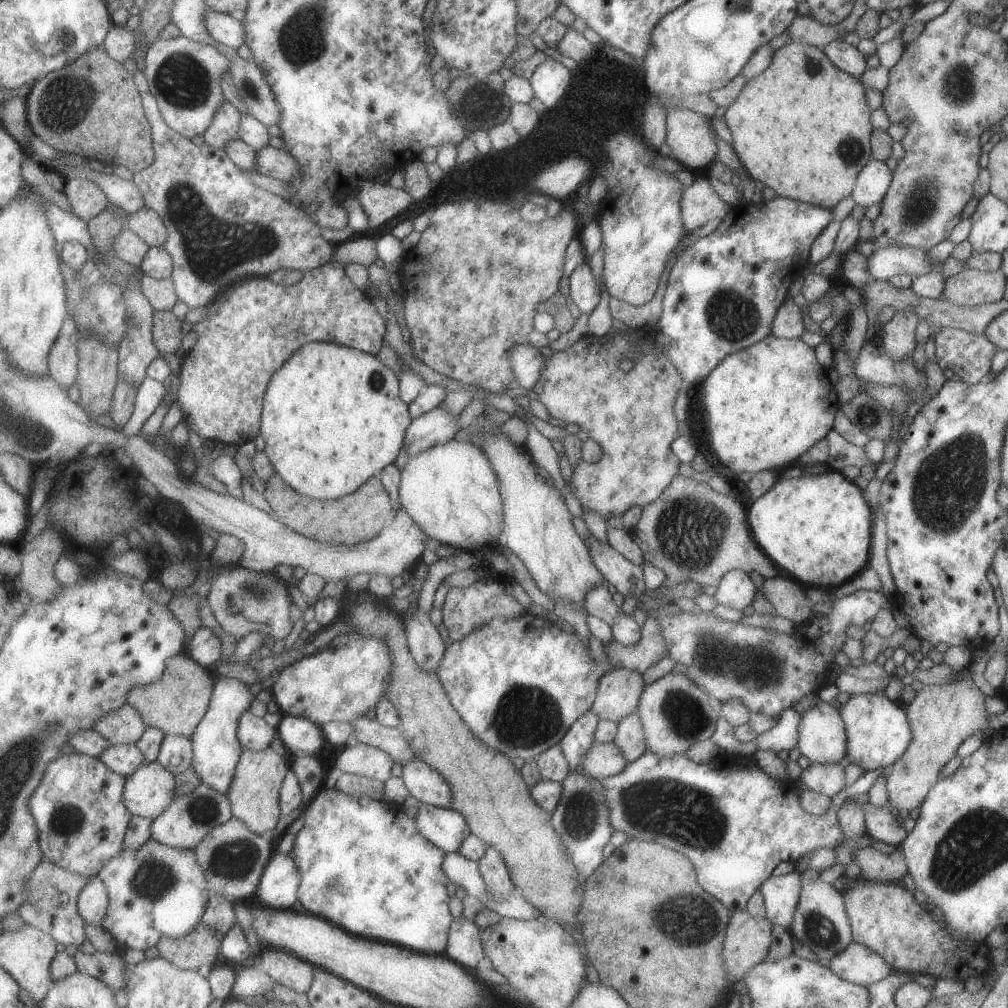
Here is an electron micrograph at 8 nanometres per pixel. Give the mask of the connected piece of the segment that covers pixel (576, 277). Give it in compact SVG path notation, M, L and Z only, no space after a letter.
M587 260L579 264L569 276L569 292L571 300L585 314L597 306L600 296L600 288L593 276Z

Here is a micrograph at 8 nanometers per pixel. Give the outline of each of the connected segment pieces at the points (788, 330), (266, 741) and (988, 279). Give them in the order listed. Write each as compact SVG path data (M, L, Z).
M787 296L776 310L771 322L771 334L780 339L799 338L805 330L801 315L800 307L793 303L791 296Z
M248 710L239 720L238 735L245 751L261 752L269 748L277 734L277 726L269 726L265 718L255 716Z
M962 268L958 273L944 278L943 299L954 302L957 306L975 306L997 302L1003 298L1006 276L999 268L996 271L980 271Z

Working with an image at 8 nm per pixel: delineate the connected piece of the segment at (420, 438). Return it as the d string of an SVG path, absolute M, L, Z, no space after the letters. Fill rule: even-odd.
M437 407L414 419L407 431L406 452L410 458L453 440L461 428L459 420L451 412Z

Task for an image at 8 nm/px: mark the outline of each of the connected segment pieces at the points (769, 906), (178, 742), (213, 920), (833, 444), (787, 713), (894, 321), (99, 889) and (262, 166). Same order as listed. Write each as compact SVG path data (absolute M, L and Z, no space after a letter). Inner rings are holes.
M800 867L785 875L770 875L759 886L759 892L764 900L766 919L772 925L777 924L788 929L791 924L799 900L799 890L801 890L799 876Z
M167 734L158 761L174 775L183 774L193 764L194 744L192 738Z
M214 891L210 893L210 901L202 921L211 926L221 939L237 924L237 914L233 905L227 896Z
M835 429L829 430L824 438L828 444L826 464L830 469L841 472L846 466L860 469L871 464L863 447L847 442Z
M791 706L779 712L779 720L771 730L763 731L754 739L757 750L770 750L777 753L779 750L788 752L797 744L797 726L799 726L799 713Z
M913 310L895 312L892 318L881 326L883 332L881 346L887 356L893 360L903 360L910 356L915 348L915 328L918 318Z
M100 875L91 877L79 896L78 909L86 924L102 926L110 906L110 896Z
M265 146L257 151L257 170L264 175L282 180L301 178L301 164L285 149Z

